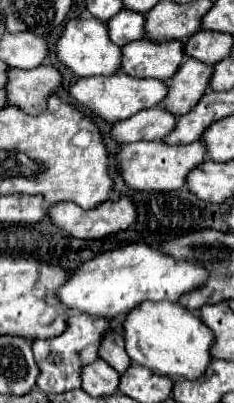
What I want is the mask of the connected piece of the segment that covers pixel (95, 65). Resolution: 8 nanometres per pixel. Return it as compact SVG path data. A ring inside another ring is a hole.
M98 18L70 20L56 44L56 54L76 76L110 76L120 70L120 46L110 40L108 26Z

